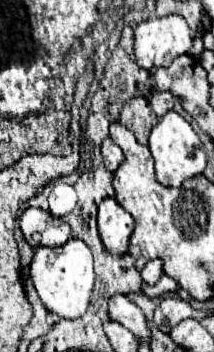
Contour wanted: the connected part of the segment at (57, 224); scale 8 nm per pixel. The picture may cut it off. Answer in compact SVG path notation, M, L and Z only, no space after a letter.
M27 208L19 220L21 232L29 246L63 246L69 236L71 228L65 220L51 216L47 210Z

